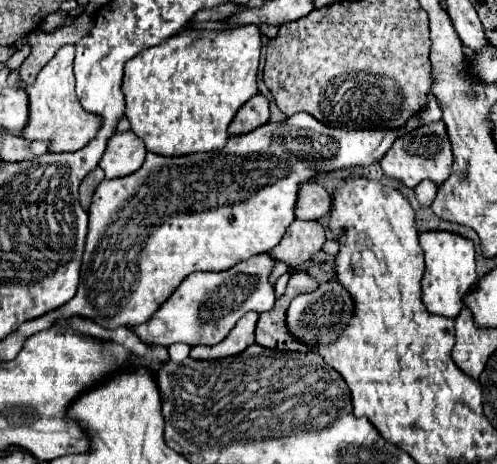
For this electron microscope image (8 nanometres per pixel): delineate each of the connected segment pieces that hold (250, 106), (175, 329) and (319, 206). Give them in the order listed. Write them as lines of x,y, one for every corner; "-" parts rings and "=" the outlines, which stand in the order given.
256,94
236,112
232,126
228,128
228,134
246,134
248,130
254,130
266,122
268,122
268,98
264,94
=
258,254
250,260
236,264
224,272
193,272
181,282
178,290
167,298
160,310
144,324
134,326
136,334
148,344
170,346
174,342
184,342
188,346
212,346
222,342
234,324
250,310
268,312
276,302
274,286
270,284
270,274
276,258
270,254
=
315,180
302,183
296,202
296,218
300,220
320,220
332,208
332,196
324,186

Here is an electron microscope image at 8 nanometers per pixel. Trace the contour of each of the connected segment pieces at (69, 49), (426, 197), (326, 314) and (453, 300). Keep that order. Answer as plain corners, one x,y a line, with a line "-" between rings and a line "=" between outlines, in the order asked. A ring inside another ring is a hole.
62,46
56,56
40,70
36,82
26,86
30,98
30,120
22,130
22,136
28,140
50,140
50,152
76,152
84,148
92,138
96,138
96,130
100,128
100,118
96,114
88,114
76,98
74,92
74,46
=
424,180
424,182
420,182
420,184
414,188
414,194
416,194
416,198
418,198
418,202
420,202
422,206
430,206
432,200
434,200
434,196
436,196
436,188
438,188
438,184
=
326,280
326,282
320,282
316,290
298,294
290,302
286,310
286,326
298,342
306,344
308,350
316,350
318,346
330,346
332,342
336,342
336,338
340,336
340,330
348,326
348,320
352,318
352,314
354,314
354,302
348,290
344,290
344,286
340,286
336,280
=
428,230
420,232
420,246
426,258
426,274
422,278
422,300
430,312
456,318
462,310
462,296
478,280
474,264
474,244
470,238
464,238
454,232

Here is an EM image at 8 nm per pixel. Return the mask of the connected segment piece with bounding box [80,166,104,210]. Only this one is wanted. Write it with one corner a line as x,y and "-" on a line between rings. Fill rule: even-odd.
96,166
80,184
80,204
84,210
88,210
90,206
90,200
92,200
92,194
96,190
96,186
100,184
100,180
104,178
104,170
100,170
100,166

